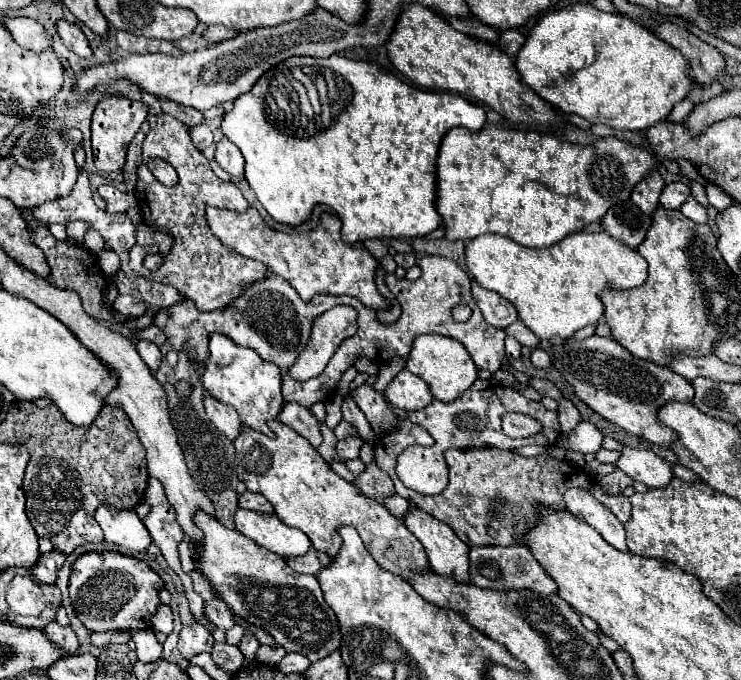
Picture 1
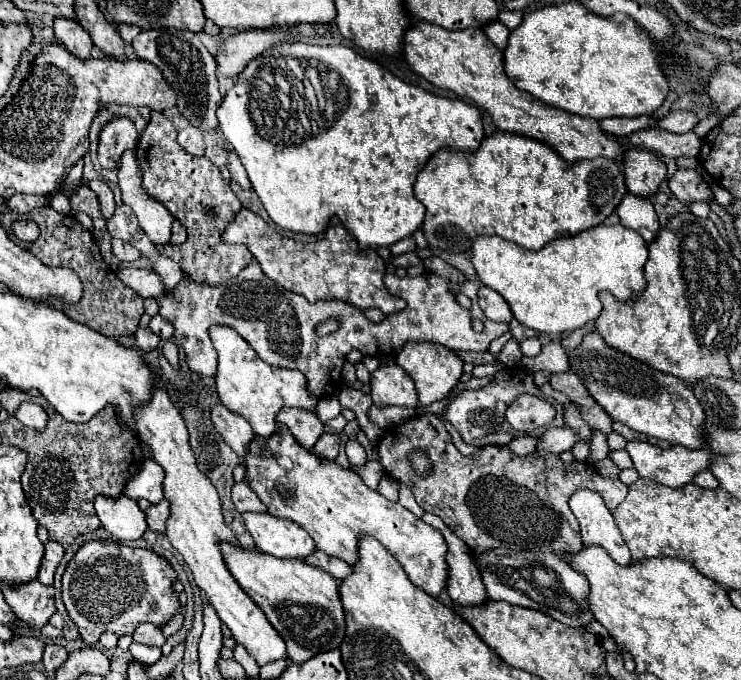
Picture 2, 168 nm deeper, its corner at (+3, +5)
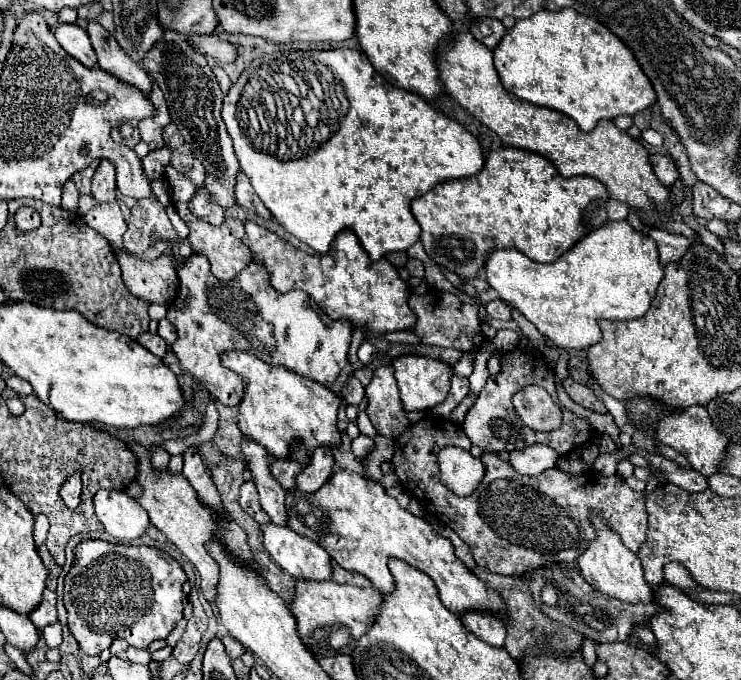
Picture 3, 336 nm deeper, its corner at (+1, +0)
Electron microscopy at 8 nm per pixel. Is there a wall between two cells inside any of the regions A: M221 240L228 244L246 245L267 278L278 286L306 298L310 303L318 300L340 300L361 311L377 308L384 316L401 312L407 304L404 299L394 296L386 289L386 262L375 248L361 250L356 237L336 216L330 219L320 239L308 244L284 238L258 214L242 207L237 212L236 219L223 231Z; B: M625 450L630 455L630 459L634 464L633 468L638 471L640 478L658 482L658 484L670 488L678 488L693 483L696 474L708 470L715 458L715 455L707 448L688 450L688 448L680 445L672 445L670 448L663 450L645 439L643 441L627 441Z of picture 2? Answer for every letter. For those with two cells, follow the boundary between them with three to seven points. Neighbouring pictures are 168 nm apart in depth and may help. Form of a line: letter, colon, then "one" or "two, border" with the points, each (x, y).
A: one
B: one

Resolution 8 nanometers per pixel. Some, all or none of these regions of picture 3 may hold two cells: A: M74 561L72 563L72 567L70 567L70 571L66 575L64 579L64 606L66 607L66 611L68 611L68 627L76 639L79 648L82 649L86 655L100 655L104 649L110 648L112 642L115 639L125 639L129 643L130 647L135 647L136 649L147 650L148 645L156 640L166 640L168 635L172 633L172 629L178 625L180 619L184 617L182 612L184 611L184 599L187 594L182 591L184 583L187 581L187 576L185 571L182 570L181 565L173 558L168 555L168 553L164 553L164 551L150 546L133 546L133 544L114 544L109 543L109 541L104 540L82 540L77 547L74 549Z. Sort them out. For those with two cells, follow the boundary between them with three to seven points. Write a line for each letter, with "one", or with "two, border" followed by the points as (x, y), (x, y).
A: one

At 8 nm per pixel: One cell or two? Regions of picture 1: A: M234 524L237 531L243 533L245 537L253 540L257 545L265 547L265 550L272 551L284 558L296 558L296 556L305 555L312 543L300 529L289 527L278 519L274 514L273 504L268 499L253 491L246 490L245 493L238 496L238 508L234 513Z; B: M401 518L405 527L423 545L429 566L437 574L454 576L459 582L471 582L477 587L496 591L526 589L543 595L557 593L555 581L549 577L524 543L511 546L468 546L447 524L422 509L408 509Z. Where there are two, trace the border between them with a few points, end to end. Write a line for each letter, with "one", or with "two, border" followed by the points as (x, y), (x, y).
A: two, border (238, 507), (258, 512), (273, 513)
B: two, border (470, 546), (467, 556), (467, 572), (470, 581)

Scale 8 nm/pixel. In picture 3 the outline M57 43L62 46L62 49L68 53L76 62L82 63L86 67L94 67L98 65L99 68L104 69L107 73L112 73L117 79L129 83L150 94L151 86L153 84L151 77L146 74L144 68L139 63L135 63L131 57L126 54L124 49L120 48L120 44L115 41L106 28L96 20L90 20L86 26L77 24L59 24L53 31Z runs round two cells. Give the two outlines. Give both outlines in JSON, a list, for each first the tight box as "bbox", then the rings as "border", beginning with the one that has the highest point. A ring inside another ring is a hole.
[{"bbox":[85,20,153,94],"border":[[[96,20],[88,21],[85,27],[90,36],[92,48],[96,52],[99,68],[150,94],[153,84],[151,77],[146,74],[141,64],[135,63],[126,51],[120,48],[120,44],[115,41],[113,35]]]},{"bbox":[53,23,97,68],"border":[[[80,23],[59,24],[53,34],[57,43],[68,55],[76,59],[76,62],[91,68],[97,65],[97,55],[84,25]]]}]

